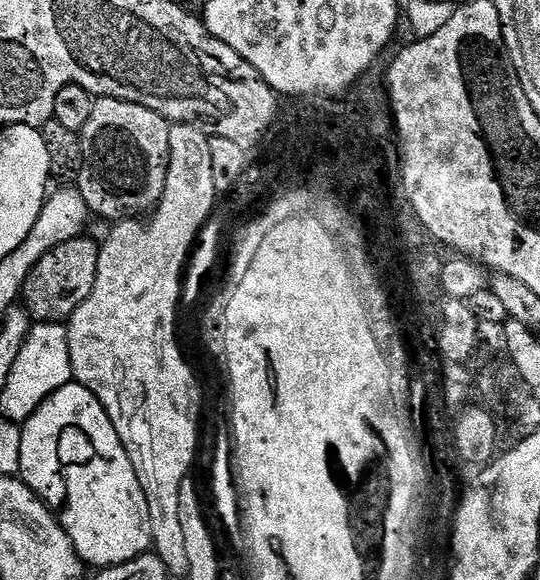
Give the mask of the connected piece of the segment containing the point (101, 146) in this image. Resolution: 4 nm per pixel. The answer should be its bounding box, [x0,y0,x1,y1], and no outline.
[75,97,170,221]

